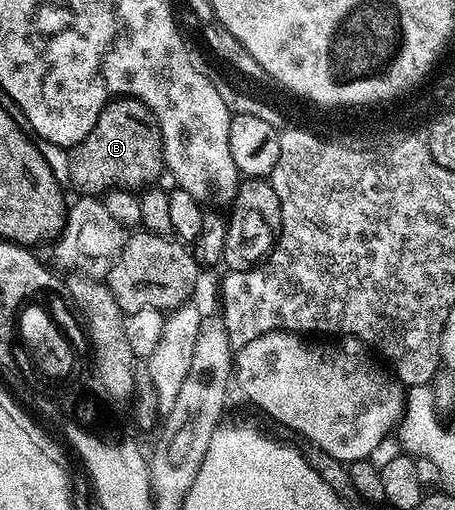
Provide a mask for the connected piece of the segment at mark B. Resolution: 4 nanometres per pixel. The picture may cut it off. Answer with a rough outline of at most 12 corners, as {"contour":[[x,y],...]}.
{"contour":[[107,100],[70,153],[82,195],[142,191],[164,177],[147,105]]}

